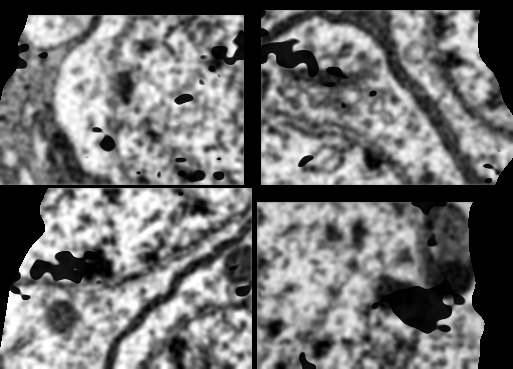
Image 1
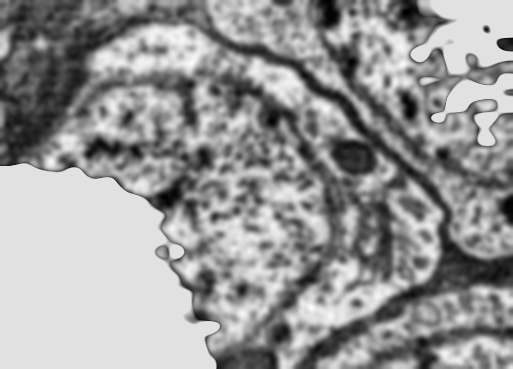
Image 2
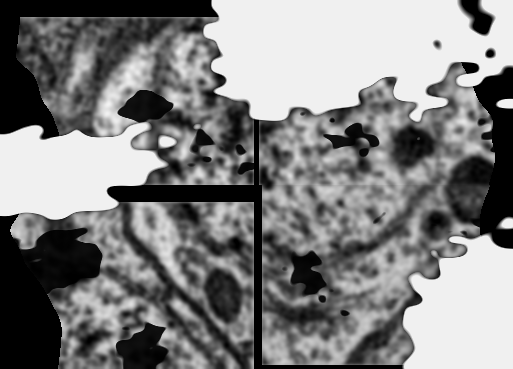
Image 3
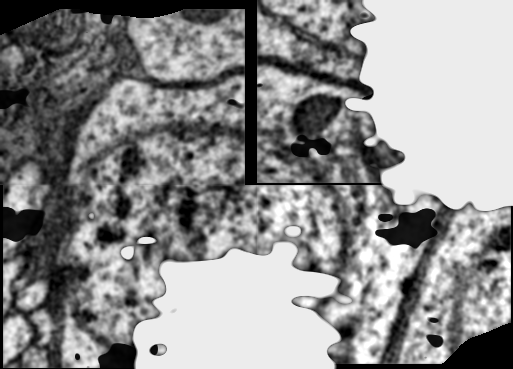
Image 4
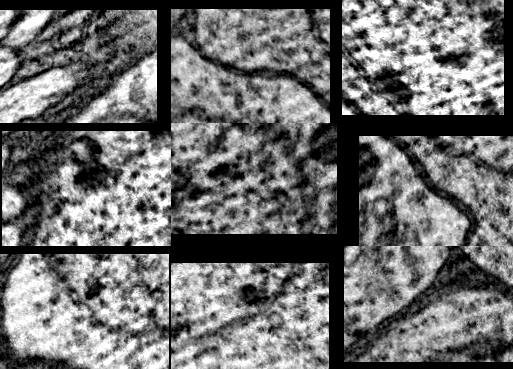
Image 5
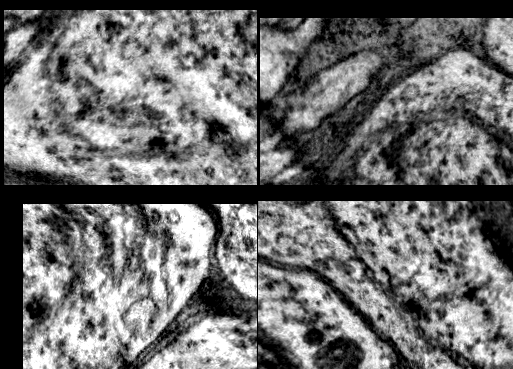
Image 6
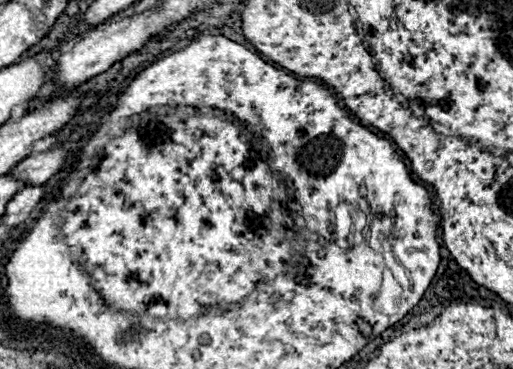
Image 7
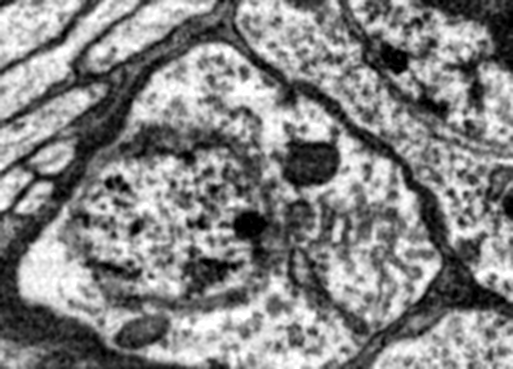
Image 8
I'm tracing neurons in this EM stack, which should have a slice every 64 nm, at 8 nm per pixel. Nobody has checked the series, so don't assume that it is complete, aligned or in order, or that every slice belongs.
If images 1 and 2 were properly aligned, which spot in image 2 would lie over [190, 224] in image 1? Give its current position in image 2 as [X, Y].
[392, 98]

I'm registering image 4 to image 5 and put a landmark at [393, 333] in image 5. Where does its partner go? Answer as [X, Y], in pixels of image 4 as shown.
[437, 262]

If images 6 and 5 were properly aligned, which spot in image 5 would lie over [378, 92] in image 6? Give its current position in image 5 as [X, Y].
[104, 89]

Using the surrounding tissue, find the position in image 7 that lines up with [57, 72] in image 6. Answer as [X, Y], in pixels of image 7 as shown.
[60, 238]

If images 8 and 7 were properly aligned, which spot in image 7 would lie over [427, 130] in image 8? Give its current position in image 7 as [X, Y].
[432, 125]

